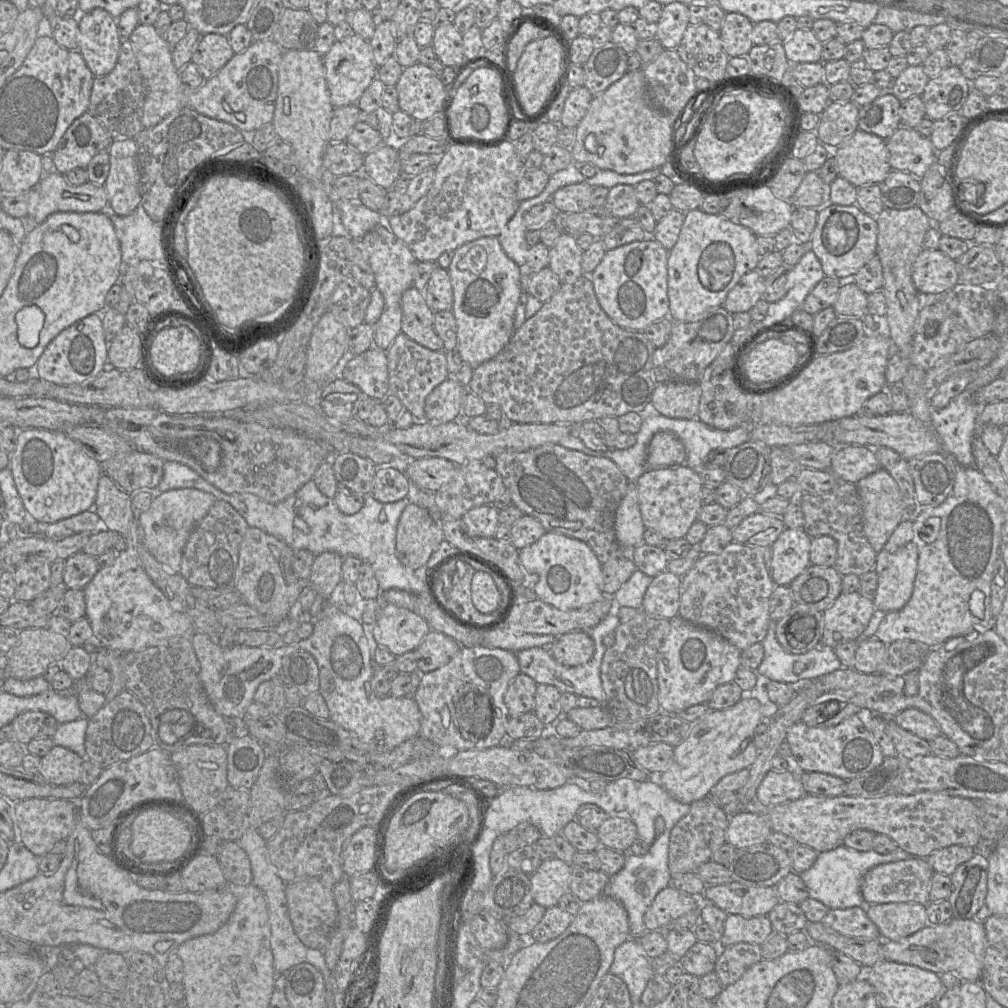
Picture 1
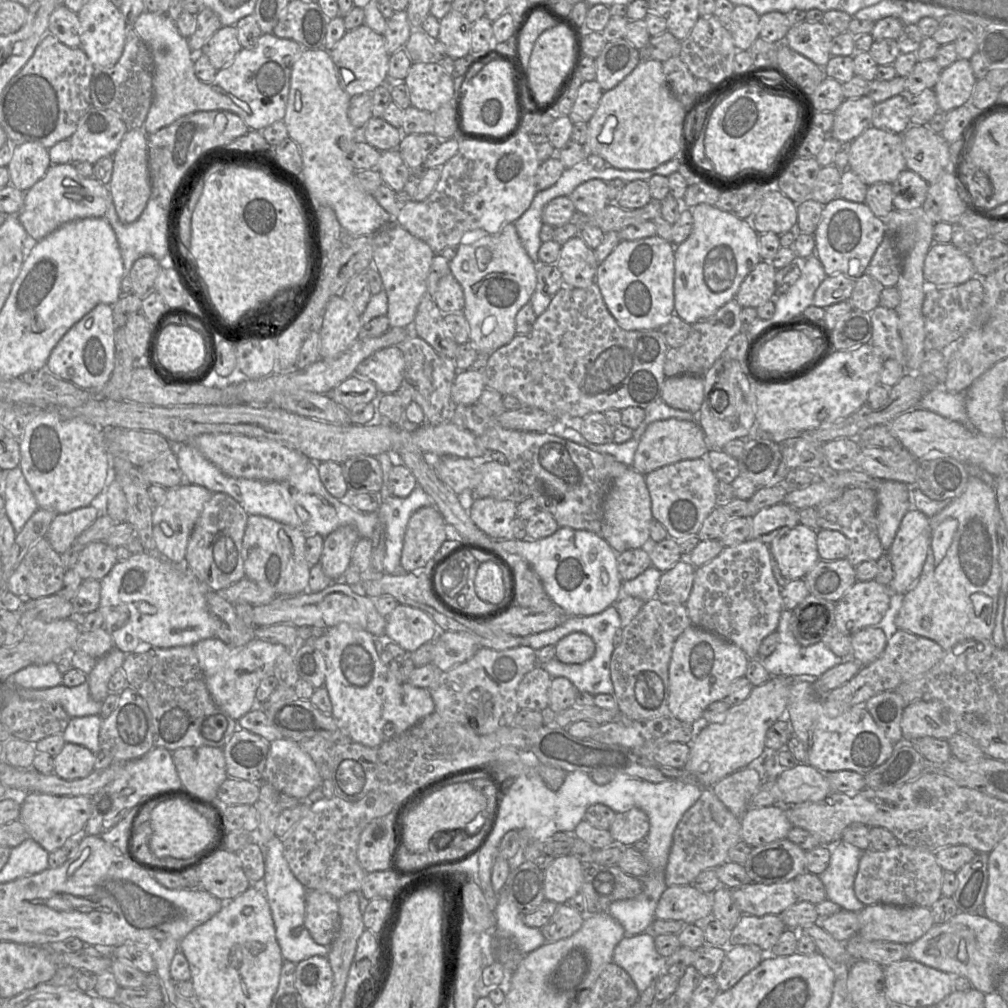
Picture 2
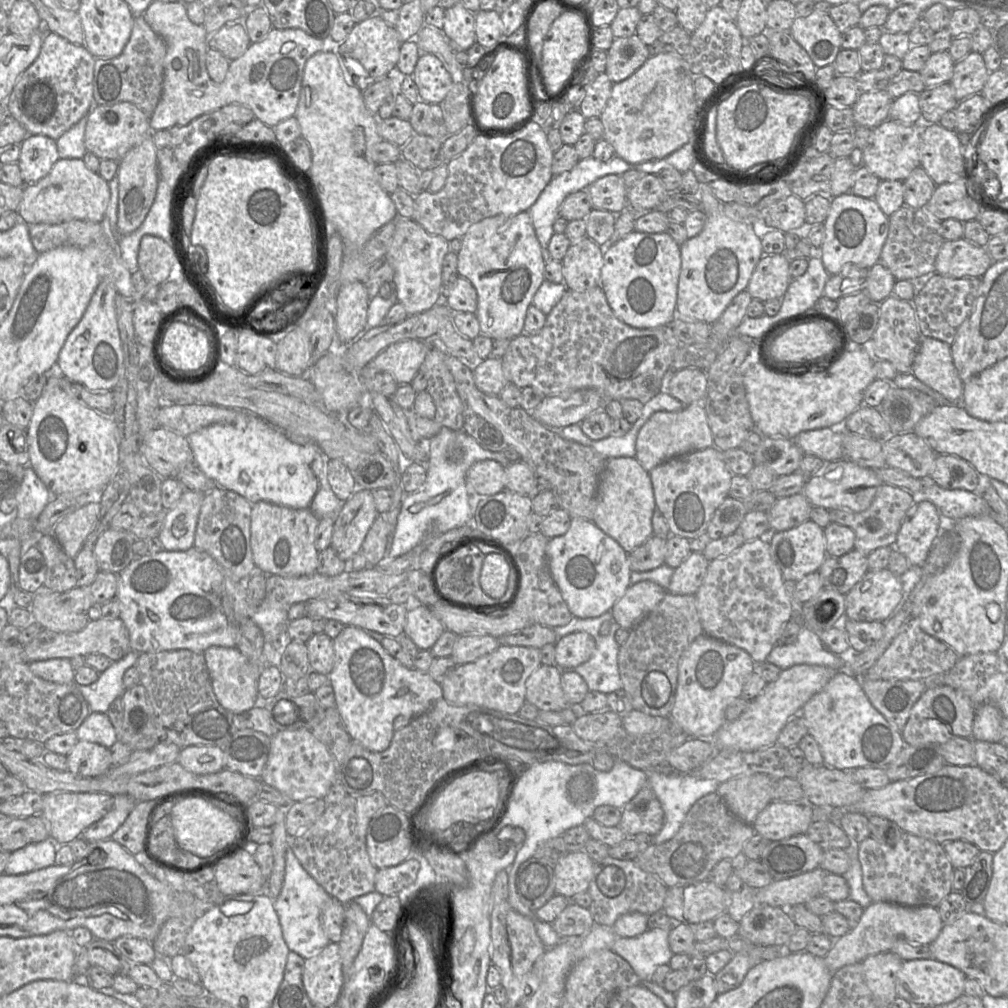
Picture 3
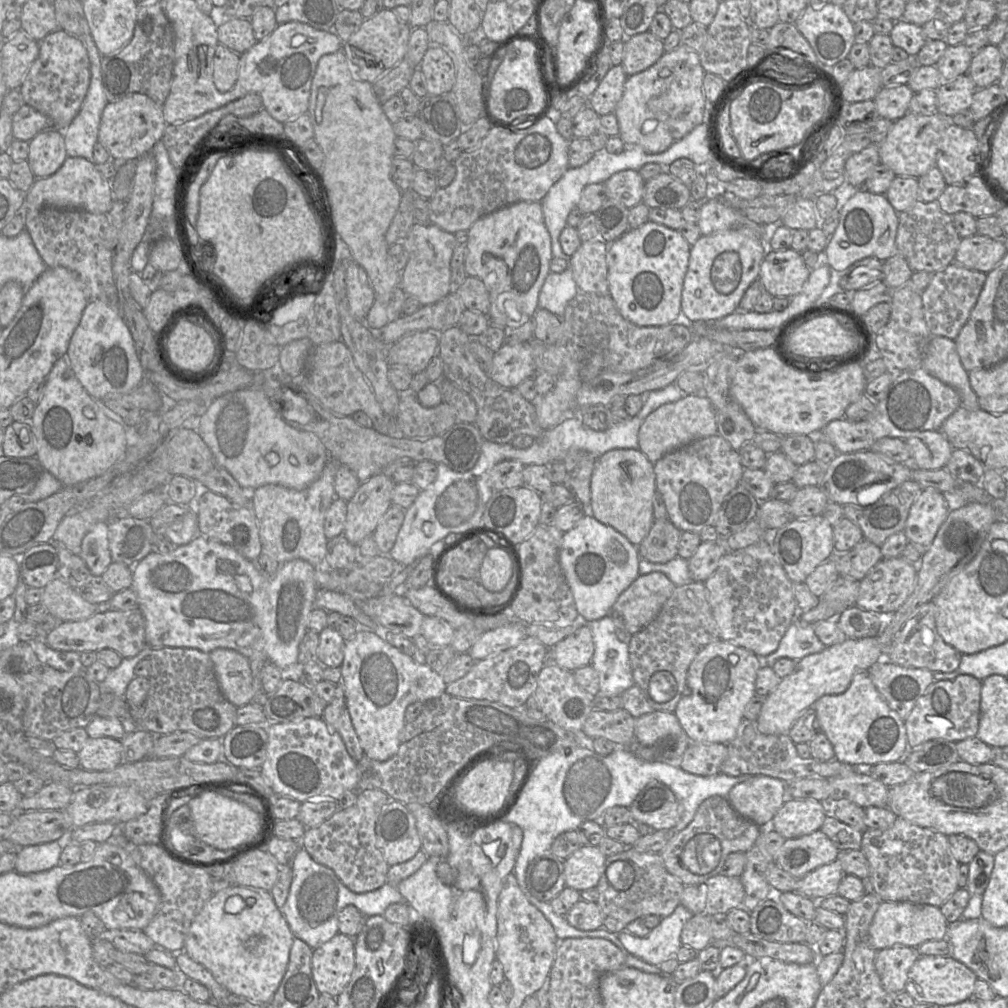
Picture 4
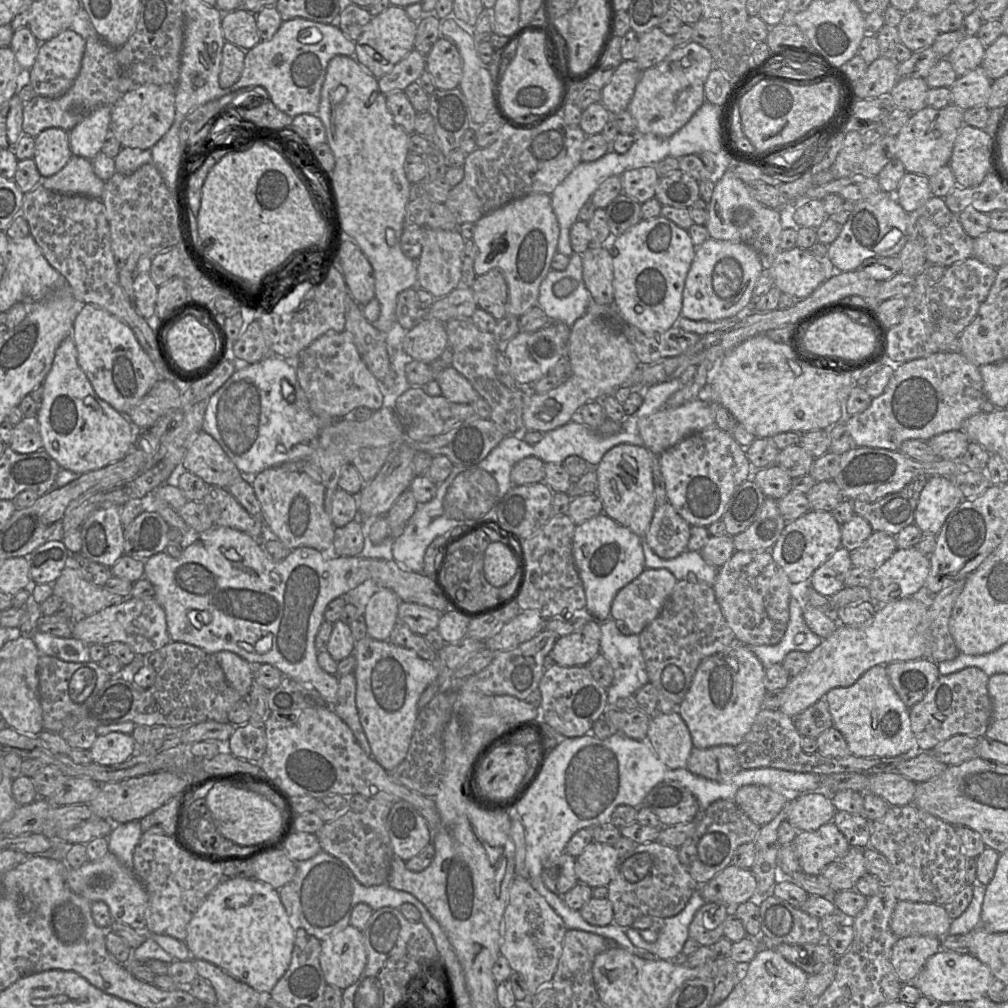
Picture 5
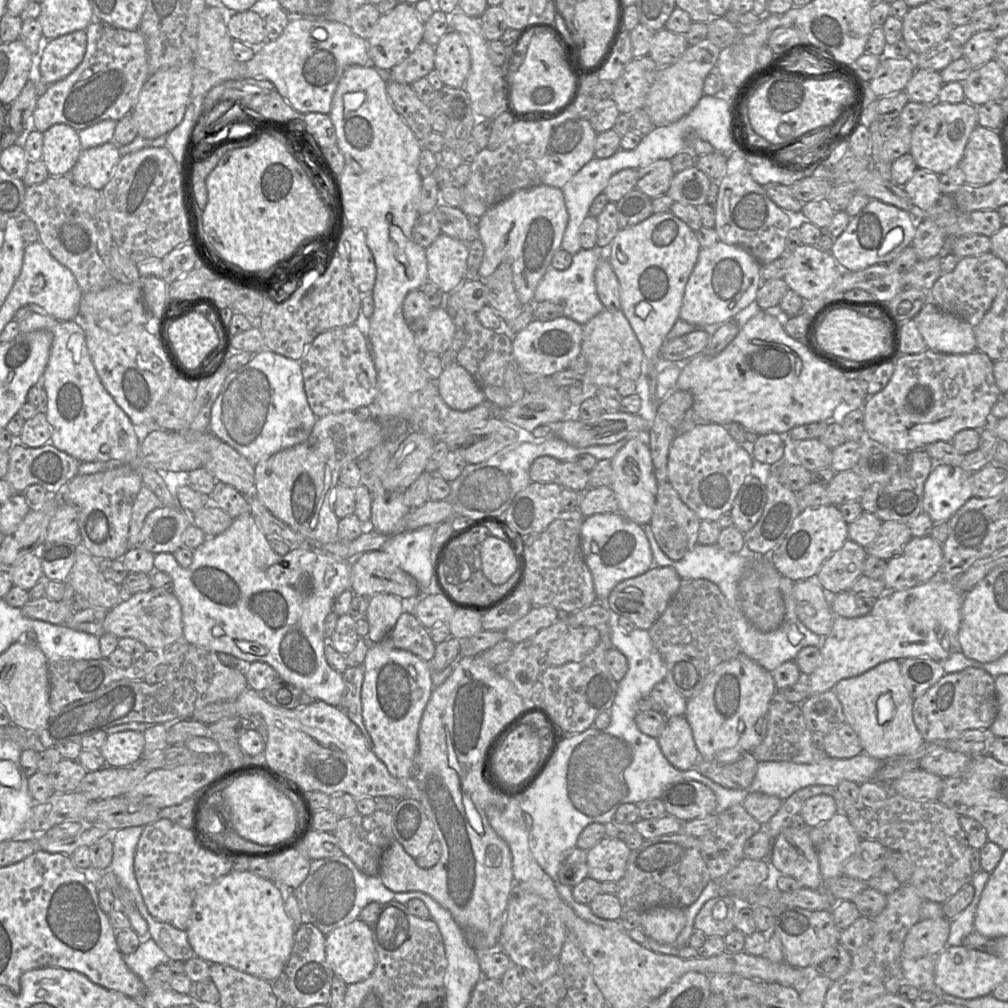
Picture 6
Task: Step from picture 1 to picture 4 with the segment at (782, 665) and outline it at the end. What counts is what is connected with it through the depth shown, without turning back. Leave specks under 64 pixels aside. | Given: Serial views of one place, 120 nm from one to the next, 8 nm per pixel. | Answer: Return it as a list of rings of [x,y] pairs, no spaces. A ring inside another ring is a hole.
[[[798,614],[782,637],[779,646],[771,654],[760,657],[762,665],[772,666],[779,658],[791,658],[799,661],[803,657],[819,653],[826,646],[817,637],[813,624],[802,620]]]

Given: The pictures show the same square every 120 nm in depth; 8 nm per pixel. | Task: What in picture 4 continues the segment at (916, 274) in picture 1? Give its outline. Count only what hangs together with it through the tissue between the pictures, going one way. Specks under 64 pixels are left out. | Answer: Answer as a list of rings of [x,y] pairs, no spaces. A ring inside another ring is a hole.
[[[974,234],[961,239],[954,263],[968,269],[990,272],[1007,253],[1003,239]]]

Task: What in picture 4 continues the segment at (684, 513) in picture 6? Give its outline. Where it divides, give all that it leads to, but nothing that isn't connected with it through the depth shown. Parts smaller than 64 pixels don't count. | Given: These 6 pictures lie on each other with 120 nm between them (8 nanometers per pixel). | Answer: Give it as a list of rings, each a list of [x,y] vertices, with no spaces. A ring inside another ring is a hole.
[[[654,520],[651,529],[638,546],[641,558],[653,563],[666,563],[678,556],[678,545],[681,536],[670,520]]]

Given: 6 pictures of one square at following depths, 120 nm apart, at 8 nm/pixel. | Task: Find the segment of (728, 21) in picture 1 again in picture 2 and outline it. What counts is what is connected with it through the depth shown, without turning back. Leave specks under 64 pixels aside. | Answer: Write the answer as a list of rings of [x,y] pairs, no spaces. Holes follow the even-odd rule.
[[[745,5],[735,6],[729,23],[730,32],[737,50],[748,50],[759,37],[760,16]]]

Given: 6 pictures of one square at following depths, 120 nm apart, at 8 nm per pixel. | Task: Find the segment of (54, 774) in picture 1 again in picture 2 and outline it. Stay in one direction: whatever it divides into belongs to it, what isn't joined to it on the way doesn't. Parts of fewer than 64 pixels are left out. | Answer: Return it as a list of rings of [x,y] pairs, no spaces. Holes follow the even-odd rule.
[[[65,743],[61,752],[53,758],[54,774],[64,780],[82,779],[94,771],[96,754],[88,748]]]

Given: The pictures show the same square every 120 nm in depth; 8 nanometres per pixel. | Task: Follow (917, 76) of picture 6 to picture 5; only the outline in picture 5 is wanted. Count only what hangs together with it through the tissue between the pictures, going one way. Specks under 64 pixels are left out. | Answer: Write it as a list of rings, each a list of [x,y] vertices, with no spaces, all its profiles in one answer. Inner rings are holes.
[[[924,78],[899,80],[891,90],[889,97],[895,108],[914,113],[927,107],[926,98],[929,89]]]

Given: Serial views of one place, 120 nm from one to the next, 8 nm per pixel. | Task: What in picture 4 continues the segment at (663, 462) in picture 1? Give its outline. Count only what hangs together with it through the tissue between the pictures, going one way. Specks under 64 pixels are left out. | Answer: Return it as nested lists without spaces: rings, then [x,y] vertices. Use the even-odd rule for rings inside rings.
[[[703,389],[700,394],[683,395],[676,402],[666,403],[651,412],[638,432],[639,449],[653,464],[665,454],[697,439],[718,434],[715,410]]]

